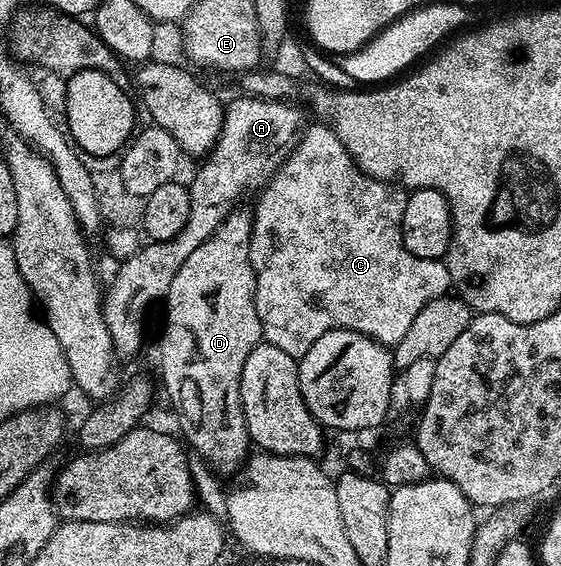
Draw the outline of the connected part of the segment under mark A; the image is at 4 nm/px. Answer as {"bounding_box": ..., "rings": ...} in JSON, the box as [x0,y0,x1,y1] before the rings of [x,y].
{"bounding_box":[102,95,306,358],"rings":[[[236,95],[232,102],[227,102],[218,139],[208,156],[199,162],[200,170],[188,185],[190,216],[186,218],[186,227],[182,227],[174,239],[149,240],[141,244],[137,253],[119,262],[120,270],[112,286],[109,289],[107,286],[102,304],[106,327],[110,327],[112,341],[121,358],[134,356],[144,345],[144,325],[140,322],[144,300],[167,298],[170,283],[174,283],[174,275],[178,275],[178,267],[182,267],[191,253],[212,237],[212,232],[224,222],[226,215],[241,204],[240,196],[248,188],[253,191],[263,189],[280,170],[281,163],[292,154],[292,148],[306,128],[305,110],[292,103],[288,99],[247,95]]]}

